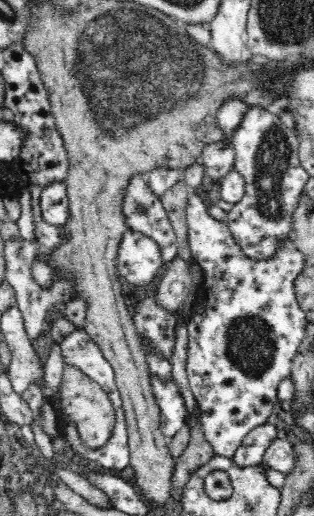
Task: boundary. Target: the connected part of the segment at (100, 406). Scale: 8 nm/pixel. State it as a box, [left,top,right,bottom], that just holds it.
[57,365,116,451]

